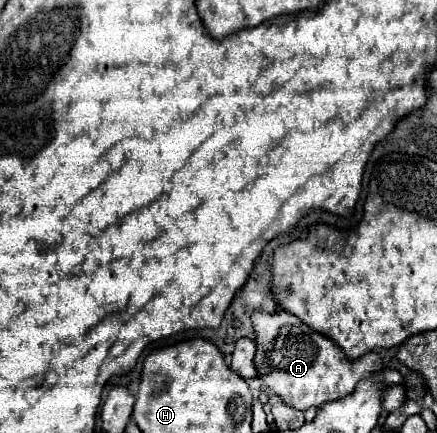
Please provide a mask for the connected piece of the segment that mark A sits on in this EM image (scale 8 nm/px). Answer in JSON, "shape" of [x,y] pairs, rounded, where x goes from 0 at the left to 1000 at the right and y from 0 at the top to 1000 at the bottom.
{"shape":[[[634,718],[634,723],[584,723],[579,727],[579,760],[584,760],[584,792],[588,792],[588,820],[584,820],[584,848],[588,861],[597,866],[602,885],[620,898],[620,908],[638,912],[648,931],[657,931],[661,940],[689,945],[698,949],[703,940],[725,940],[744,926],[767,926],[780,917],[794,917],[808,908],[812,889],[831,875],[844,871],[854,857],[867,857],[876,848],[876,834],[863,815],[835,815],[831,824],[799,834],[785,811],[776,811],[776,801],[767,792],[757,792],[757,783],[739,778],[735,769],[716,764],[712,755],[703,755],[689,737],[680,737],[675,727],[657,723],[657,718]]]}

